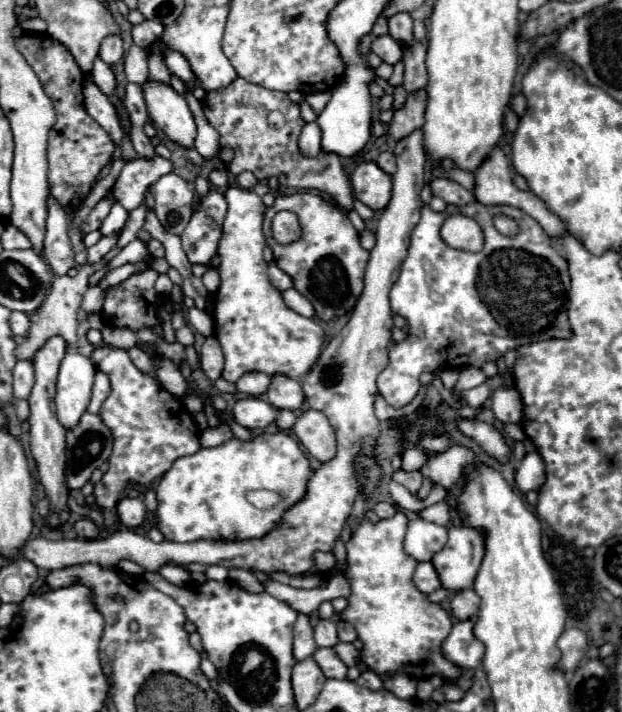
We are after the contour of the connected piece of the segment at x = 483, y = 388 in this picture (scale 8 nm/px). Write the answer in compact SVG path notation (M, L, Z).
M481 384L481 386L473 388L473 390L463 392L463 394L461 394L461 396L457 396L457 398L465 398L465 400L469 402L469 406L481 406L481 404L485 404L485 402L487 402L489 394L491 394L491 390L487 388L487 384Z

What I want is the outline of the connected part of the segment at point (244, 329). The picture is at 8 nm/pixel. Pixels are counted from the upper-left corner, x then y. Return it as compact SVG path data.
M231 186L225 192L227 216L223 222L223 236L219 240L221 286L213 296L213 324L215 338L225 354L223 378L237 382L247 372L263 372L269 376L283 374L289 378L303 378L321 354L323 328L285 306L281 292L273 288L267 278L267 262L263 258L263 200L251 192Z

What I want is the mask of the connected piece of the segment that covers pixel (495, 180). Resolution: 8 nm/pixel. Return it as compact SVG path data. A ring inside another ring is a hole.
M495 148L495 150L491 152L491 156L479 166L479 170L477 170L477 188L475 188L473 194L475 194L475 198L477 198L481 204L485 204L485 206L509 204L509 206L521 208L523 212L527 212L529 216L533 216L533 218L545 228L545 232L547 232L553 240L557 240L561 234L565 234L565 224L561 222L559 216L555 216L555 214L545 206L543 200L539 200L539 198L537 198L535 194L531 194L531 192L523 192L523 190L515 188L513 178L511 178L511 170L509 170L509 162L507 162L505 154L501 152L501 148Z

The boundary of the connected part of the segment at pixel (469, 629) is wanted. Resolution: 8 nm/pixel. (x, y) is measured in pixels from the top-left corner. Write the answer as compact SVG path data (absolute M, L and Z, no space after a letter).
M455 622L453 630L441 644L441 654L463 672L475 670L483 660L485 646L473 636L473 622Z

